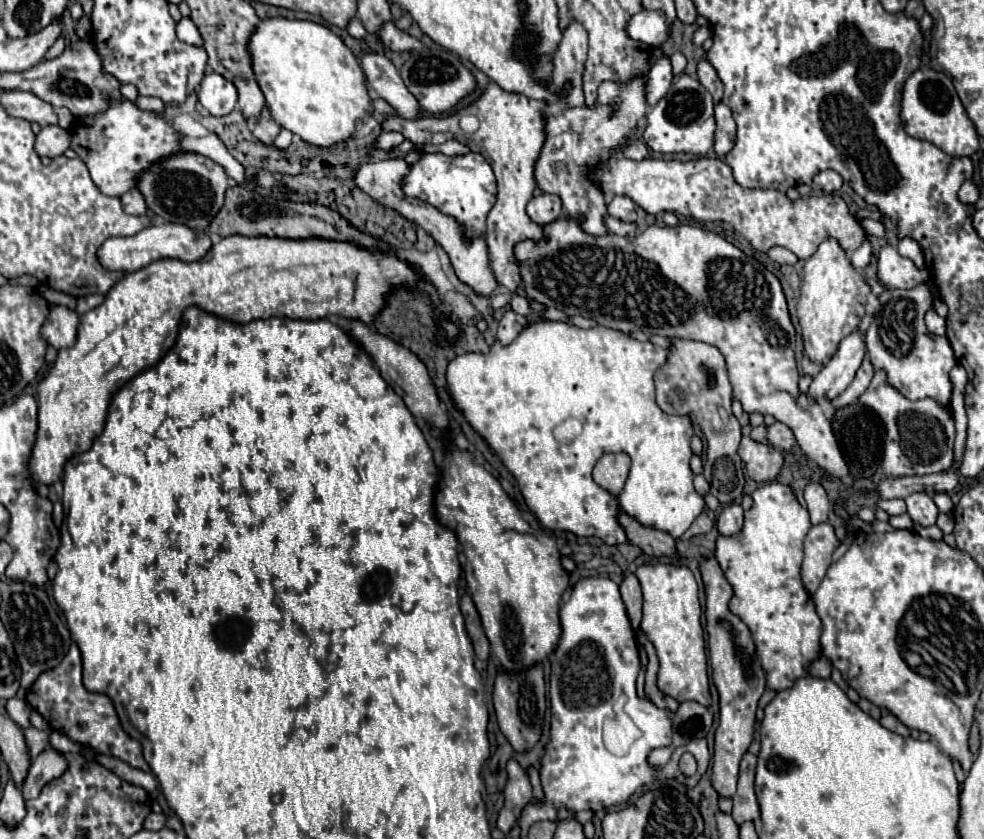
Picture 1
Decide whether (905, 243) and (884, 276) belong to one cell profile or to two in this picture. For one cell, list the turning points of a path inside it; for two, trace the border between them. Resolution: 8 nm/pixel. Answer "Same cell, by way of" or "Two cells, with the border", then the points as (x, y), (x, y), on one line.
Two cells, with the border (896, 247), (901, 256), (914, 259), (914, 263), (919, 268), (924, 267)

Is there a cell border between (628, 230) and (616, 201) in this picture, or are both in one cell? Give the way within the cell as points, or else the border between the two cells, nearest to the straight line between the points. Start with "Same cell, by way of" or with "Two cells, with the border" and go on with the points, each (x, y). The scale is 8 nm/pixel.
Two cells, with the border (607, 214), (611, 215), (613, 218), (623, 220), (623, 222), (637, 223)

